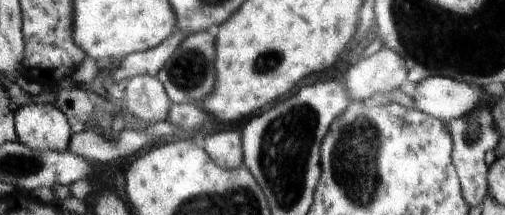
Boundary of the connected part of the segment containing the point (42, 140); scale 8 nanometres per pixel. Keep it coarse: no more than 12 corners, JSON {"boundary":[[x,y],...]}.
{"boundary":[[55,105],[16,112],[20,143],[63,152],[70,124]]}

